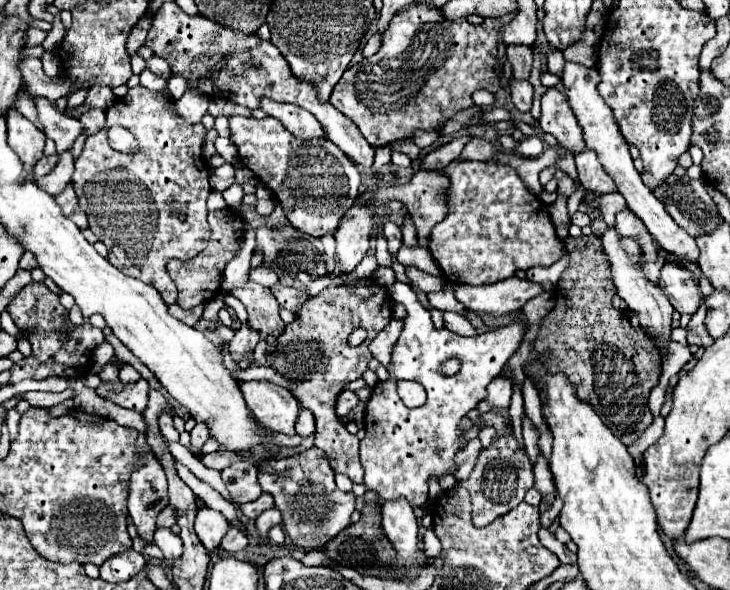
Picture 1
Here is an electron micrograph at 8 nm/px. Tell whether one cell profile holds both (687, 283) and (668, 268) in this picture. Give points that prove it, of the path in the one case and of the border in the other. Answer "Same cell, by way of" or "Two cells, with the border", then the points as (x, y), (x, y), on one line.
Same cell, by way of (689, 283), (686, 291)

